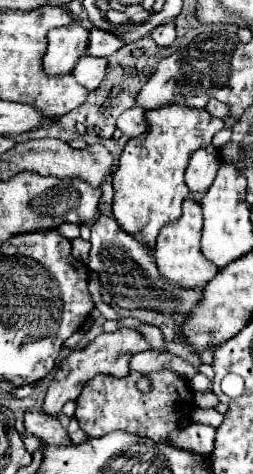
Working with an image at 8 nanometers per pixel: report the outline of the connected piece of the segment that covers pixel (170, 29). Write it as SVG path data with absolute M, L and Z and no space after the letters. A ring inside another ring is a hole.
M169 21L167 25L159 25L159 29L153 29L151 37L155 39L155 43L159 47L173 45L173 41L175 41L175 25L173 25L173 21Z

